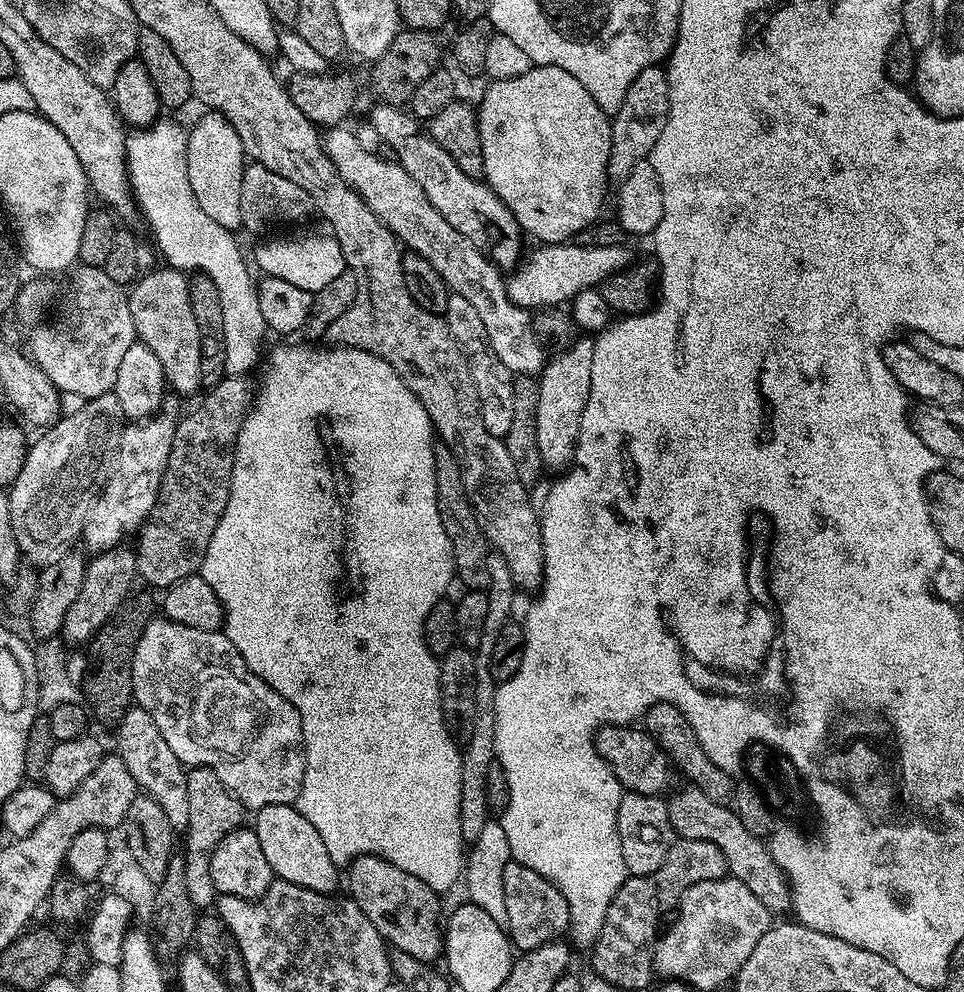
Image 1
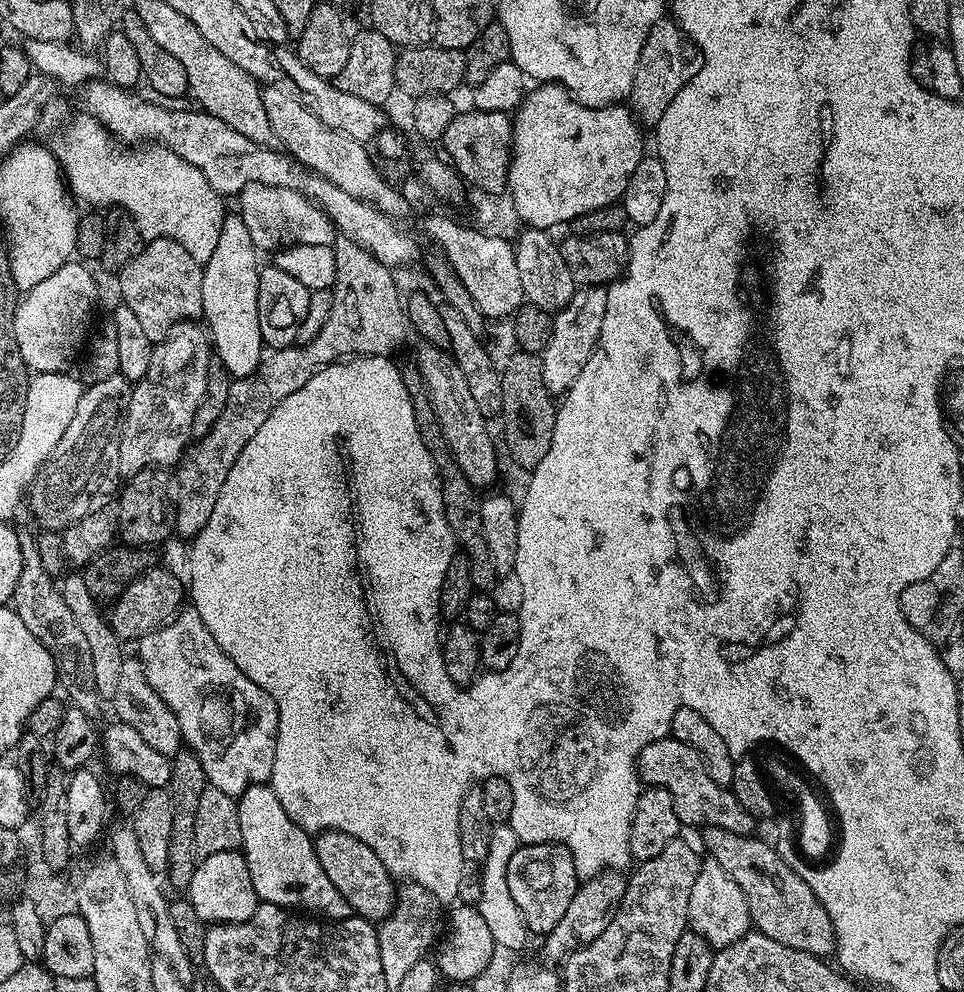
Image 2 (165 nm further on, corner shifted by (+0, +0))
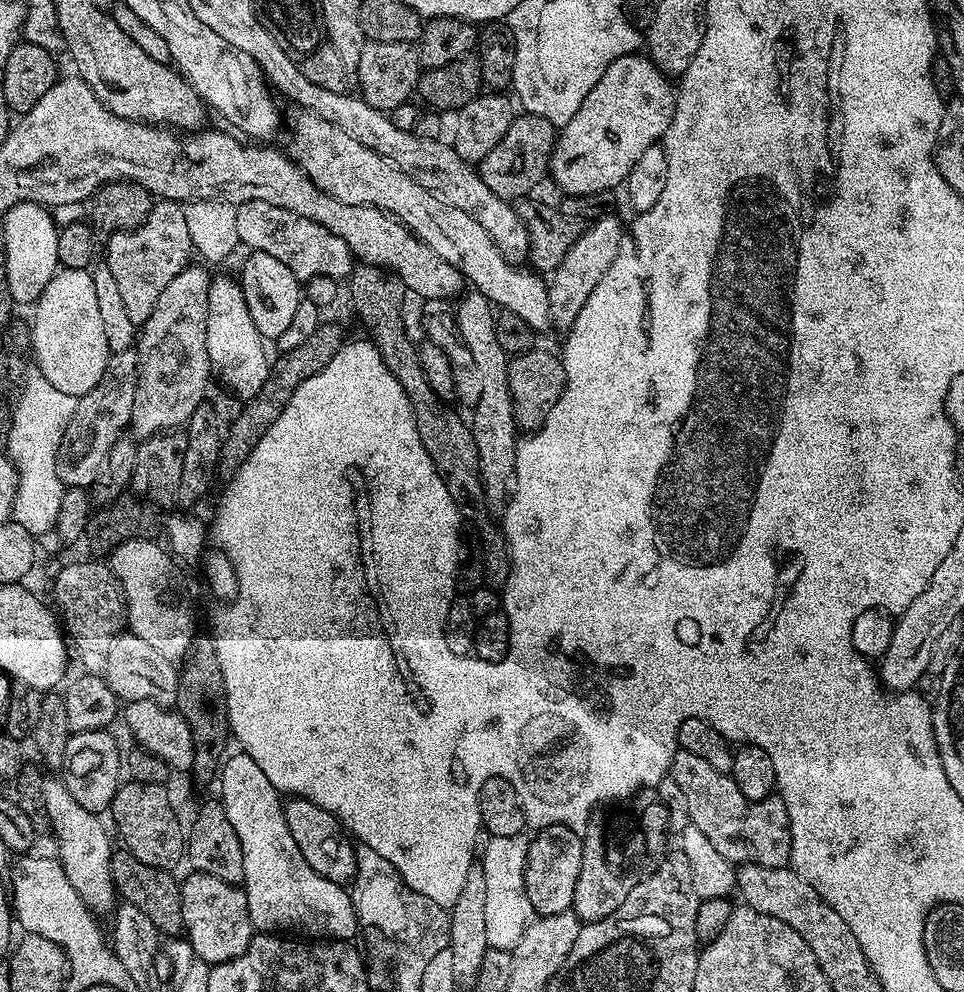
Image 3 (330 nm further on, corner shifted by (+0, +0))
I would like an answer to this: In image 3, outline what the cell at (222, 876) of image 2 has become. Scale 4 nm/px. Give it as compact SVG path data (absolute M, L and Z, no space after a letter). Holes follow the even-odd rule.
M195 870L189 873L188 877L183 877L180 897L186 943L192 947L193 957L205 960L210 966L238 958L238 954L250 946L254 935L243 887L222 882L222 878L214 878L214 874Z

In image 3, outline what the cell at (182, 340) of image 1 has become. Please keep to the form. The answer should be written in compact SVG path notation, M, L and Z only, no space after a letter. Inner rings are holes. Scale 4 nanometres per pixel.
M157 199L153 203L146 222L142 222L142 226L125 232L113 232L107 237L107 240L106 263L110 274L114 274L114 279L118 281L118 291L123 304L126 305L130 322L142 326L150 318L150 314L154 314L154 306L158 306L158 298L162 298L162 290L166 290L166 286L170 286L172 279L178 278L182 269L189 267L188 252L191 253L193 247L190 230L186 227L184 204L174 200Z

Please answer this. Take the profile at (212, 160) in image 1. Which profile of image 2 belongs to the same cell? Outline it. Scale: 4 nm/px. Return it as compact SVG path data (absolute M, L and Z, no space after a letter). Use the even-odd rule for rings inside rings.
M239 214L225 215L214 254L210 254L210 262L202 266L202 320L215 359L222 362L232 378L254 374L266 348L262 330L258 326L258 278L261 265L256 264L256 256L258 249L254 242L250 242L250 230L246 230L246 222L242 222Z

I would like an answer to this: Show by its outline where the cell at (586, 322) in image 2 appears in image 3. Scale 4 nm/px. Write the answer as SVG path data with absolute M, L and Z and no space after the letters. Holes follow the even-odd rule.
M616 214L593 220L581 231L580 237L574 242L574 246L568 251L566 258L562 258L562 262L556 267L556 271L551 273L550 279L547 281L553 329L571 329L578 314L582 314L582 306L586 306L586 298L590 298L594 286L598 286L598 282L602 282L606 270L610 270L614 258L618 258L625 240L625 225L624 228L620 225Z

